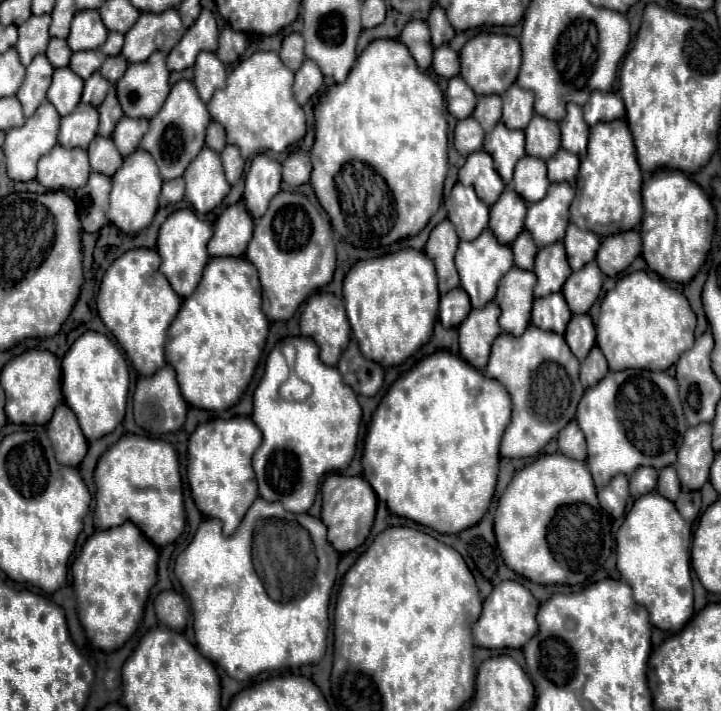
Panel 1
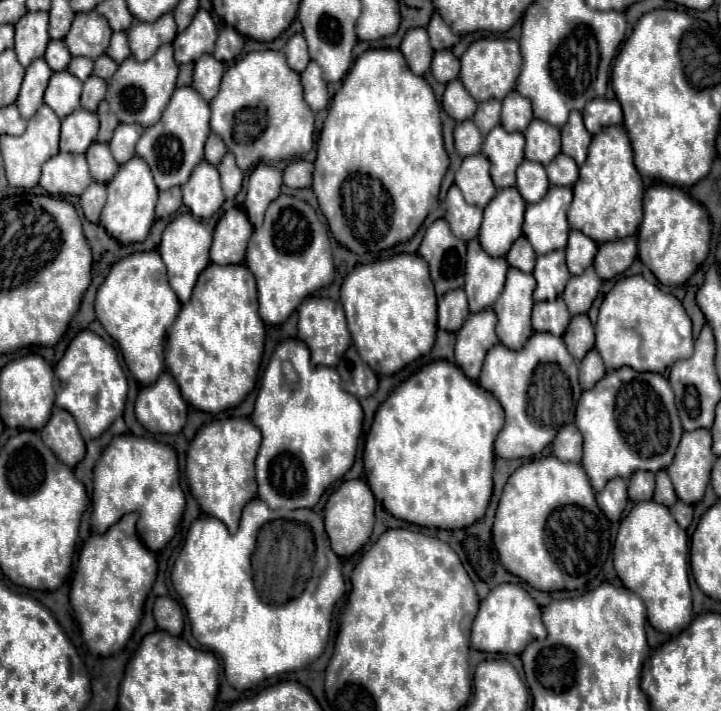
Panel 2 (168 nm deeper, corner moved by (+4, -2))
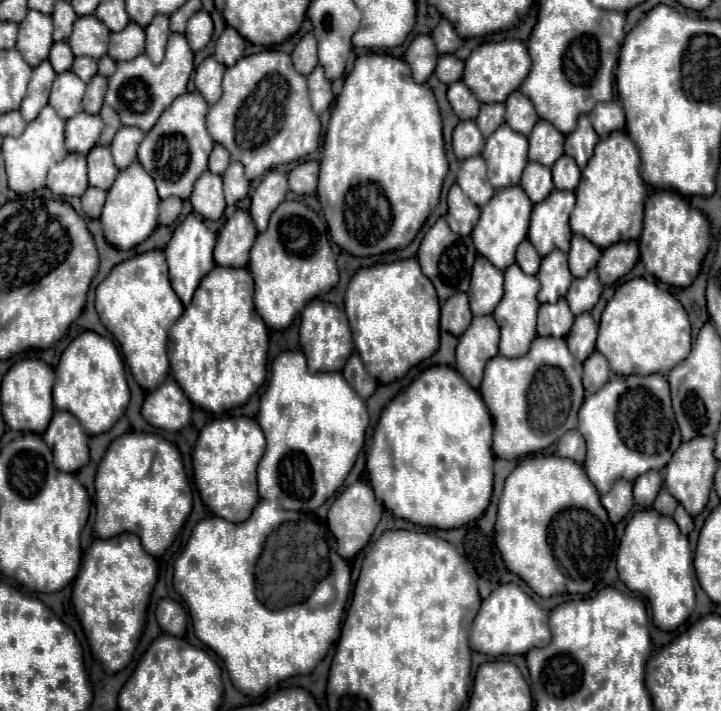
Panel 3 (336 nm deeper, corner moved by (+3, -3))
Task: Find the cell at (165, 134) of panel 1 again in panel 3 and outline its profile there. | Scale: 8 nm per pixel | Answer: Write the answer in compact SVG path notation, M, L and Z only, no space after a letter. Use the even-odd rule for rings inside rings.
M186 92L162 112L156 126L142 140L138 148L138 160L154 178L160 198L180 196L186 200L192 194L192 186L198 176L208 170L208 154L212 152L214 140L206 130L206 112L208 102L200 96L200 92Z

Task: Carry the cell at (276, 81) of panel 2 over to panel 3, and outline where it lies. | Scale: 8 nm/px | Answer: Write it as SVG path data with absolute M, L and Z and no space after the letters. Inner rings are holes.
M278 50L240 58L224 74L224 94L210 106L206 124L214 142L222 144L232 160L242 162L248 180L278 164L290 164L312 154L320 140L320 118L310 106L306 78L296 72L290 56Z

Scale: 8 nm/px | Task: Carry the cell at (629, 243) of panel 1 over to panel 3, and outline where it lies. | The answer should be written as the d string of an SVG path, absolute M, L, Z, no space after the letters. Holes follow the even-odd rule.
M618 242L602 250L602 258L596 266L602 284L614 284L624 274L628 274L638 260L638 242Z

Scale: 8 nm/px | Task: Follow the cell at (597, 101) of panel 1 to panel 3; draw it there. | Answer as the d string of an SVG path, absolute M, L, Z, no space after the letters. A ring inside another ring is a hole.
M612 100L608 104L598 104L588 114L588 118L592 120L592 126L600 138L608 136L614 130L624 128L624 110L622 110L620 100Z

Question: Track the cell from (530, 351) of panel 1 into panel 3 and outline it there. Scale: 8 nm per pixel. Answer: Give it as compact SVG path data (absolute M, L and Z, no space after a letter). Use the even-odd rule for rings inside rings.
M538 336L528 354L520 358L498 354L488 360L480 394L494 420L494 454L504 460L516 460L548 448L564 432L576 428L576 414L584 400L582 364L576 364L564 338Z

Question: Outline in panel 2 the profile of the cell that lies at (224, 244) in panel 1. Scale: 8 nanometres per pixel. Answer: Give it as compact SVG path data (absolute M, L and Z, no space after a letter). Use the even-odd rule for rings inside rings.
M233 207L225 211L215 227L211 261L219 265L241 263L245 259L245 249L251 233L253 233L253 225L249 223L243 209Z

